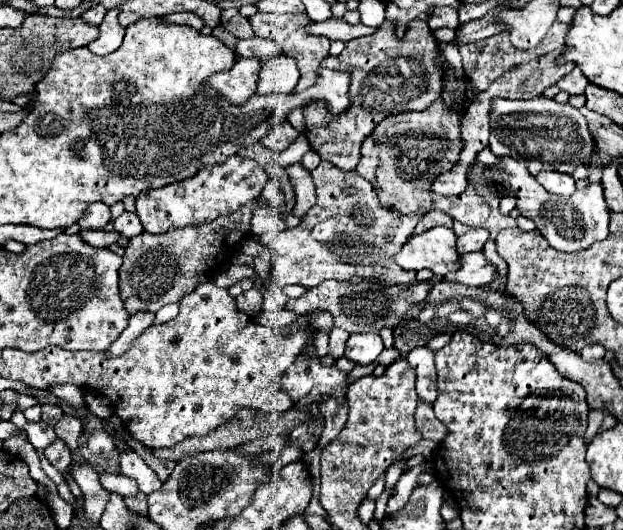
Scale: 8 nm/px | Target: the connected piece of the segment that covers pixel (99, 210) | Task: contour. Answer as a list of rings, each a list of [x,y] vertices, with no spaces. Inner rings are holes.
[[[95,203],[91,209],[83,213],[83,217],[77,221],[79,229],[105,229],[105,225],[111,221],[109,205]]]

